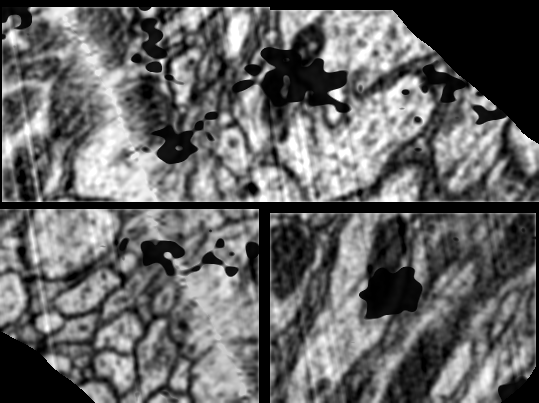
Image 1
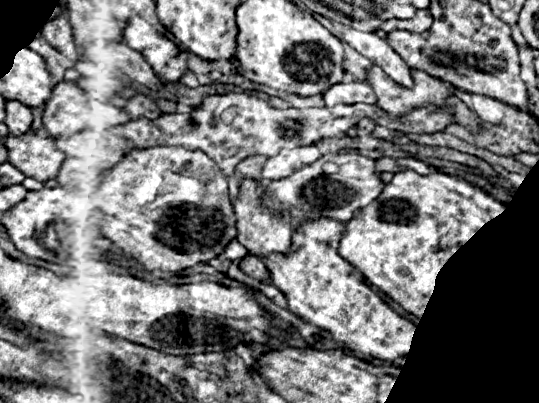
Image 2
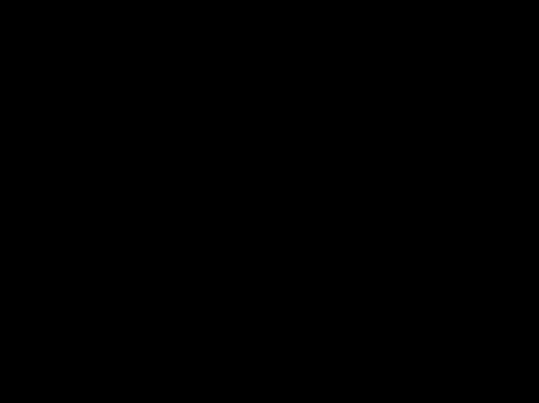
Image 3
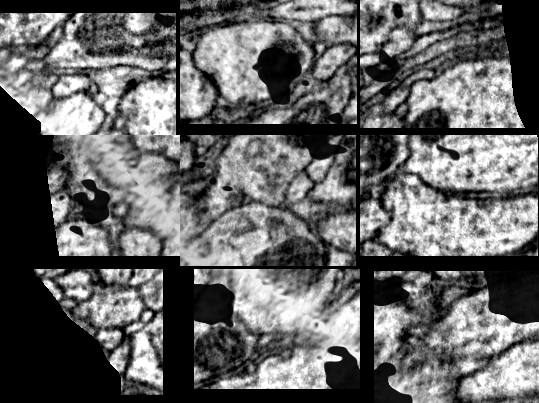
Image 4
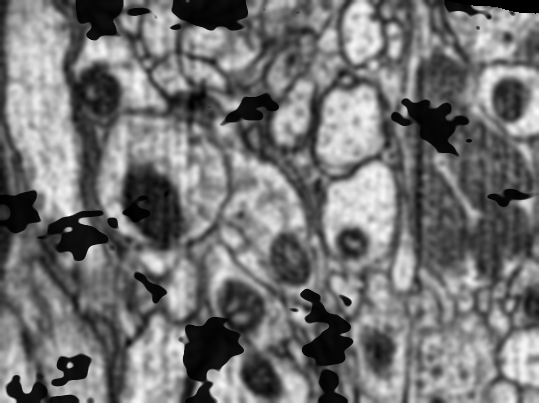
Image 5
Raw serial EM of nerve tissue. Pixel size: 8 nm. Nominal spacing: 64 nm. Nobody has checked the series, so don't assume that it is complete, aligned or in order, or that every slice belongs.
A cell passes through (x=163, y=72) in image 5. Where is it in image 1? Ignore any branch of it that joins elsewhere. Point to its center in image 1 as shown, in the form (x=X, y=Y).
(x=180, y=380)

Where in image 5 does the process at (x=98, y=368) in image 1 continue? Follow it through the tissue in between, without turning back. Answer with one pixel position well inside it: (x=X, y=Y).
(x=201, y=40)

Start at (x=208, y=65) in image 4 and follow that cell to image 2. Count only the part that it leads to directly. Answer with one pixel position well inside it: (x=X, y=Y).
(x=281, y=45)

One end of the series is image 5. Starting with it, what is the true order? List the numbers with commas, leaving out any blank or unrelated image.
5, 4, 2, 1

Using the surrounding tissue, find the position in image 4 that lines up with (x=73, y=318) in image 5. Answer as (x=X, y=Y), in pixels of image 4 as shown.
(x=423, y=336)

